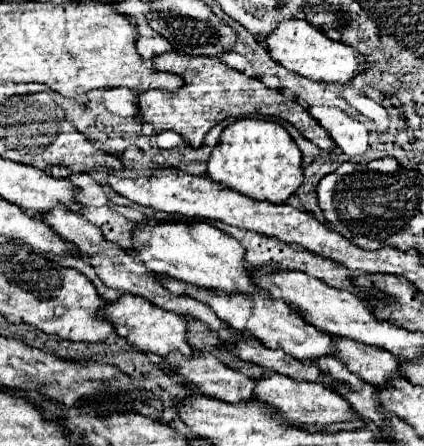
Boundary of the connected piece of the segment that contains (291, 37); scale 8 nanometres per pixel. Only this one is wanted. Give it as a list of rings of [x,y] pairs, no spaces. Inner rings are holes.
[[[297,18],[279,22],[277,28],[271,34],[267,34],[263,44],[265,44],[269,56],[277,64],[281,64],[287,70],[297,72],[305,78],[311,78],[311,80],[347,84],[355,74],[359,74],[363,70],[363,62],[365,62],[365,58],[355,48],[327,38],[323,30],[311,26],[307,20],[297,20]]]

